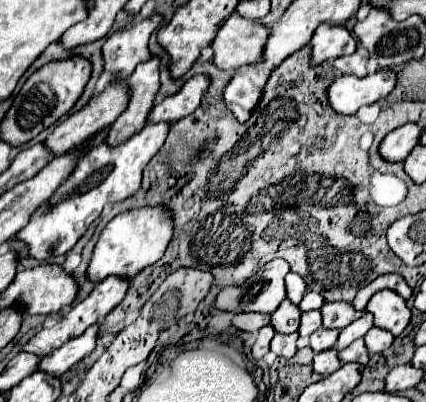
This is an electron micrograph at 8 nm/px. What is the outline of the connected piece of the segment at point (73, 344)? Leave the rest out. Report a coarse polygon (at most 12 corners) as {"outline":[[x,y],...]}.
{"outline":[[97,325],[41,357],[37,369],[61,377],[95,349]]}

